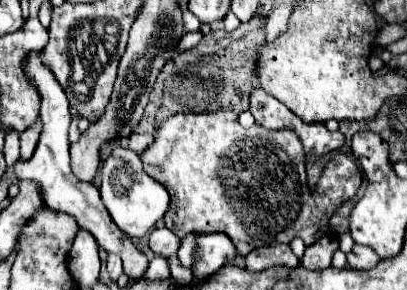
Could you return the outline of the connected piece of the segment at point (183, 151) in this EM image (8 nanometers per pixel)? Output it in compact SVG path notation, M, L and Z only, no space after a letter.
M219 110L219 112L205 112L205 114L175 114L171 118L167 118L165 122L161 122L157 134L155 134L155 142L141 154L141 160L143 160L143 168L147 170L147 174L151 178L155 178L157 182L161 182L167 192L171 194L171 204L175 206L175 214L173 214L173 232L183 240L187 234L201 234L201 232L225 232L235 248L237 248L237 254L241 256L247 256L251 250L255 248L263 248L263 246L271 246L271 244L289 244L293 238L301 238L307 246L315 244L321 236L325 236L329 232L329 218L333 214L335 208L339 208L349 196L355 196L359 186L361 186L361 180L363 180L363 174L359 170L359 164L357 160L351 156L351 154L343 154L343 152L337 152L331 162L325 166L325 170L321 172L321 180L317 182L315 190L311 190L307 186L307 174L305 174L305 152L303 152L303 144L299 142L299 136L293 132L293 130L267 130L259 124L253 124L251 128L243 128L237 120L237 114L231 112L231 110Z

